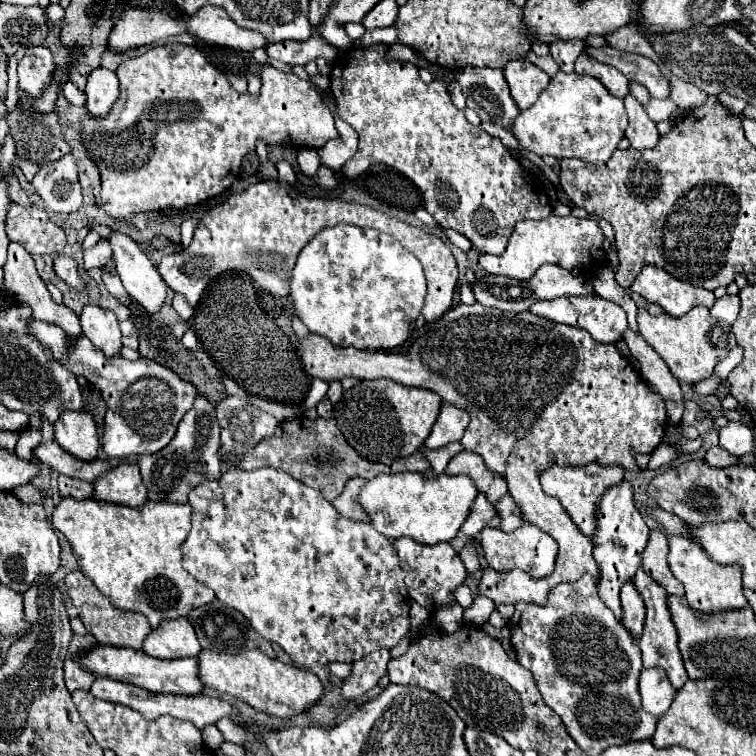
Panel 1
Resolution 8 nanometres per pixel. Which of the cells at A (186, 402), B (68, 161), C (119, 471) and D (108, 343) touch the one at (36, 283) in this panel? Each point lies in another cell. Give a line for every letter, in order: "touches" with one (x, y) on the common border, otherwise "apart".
A: touches (60, 328)
B: apart
C: apart
D: touches (80, 325)

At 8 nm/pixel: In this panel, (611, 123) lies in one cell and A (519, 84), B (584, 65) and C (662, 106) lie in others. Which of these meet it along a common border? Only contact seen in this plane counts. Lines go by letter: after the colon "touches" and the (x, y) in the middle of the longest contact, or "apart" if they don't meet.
A: touches (537, 97)
B: touches (600, 82)
C: apart

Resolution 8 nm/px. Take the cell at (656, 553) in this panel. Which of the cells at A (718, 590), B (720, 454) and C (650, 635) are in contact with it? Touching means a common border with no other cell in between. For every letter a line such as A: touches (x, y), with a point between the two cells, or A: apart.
A: touches (669, 566)
B: apart
C: touches (654, 580)

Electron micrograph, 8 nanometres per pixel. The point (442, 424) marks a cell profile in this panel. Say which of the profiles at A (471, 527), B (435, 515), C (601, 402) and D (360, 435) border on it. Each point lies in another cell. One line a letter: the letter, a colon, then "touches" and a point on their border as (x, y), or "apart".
A: apart
B: apart
C: touches (460, 409)
D: touches (433, 424)

